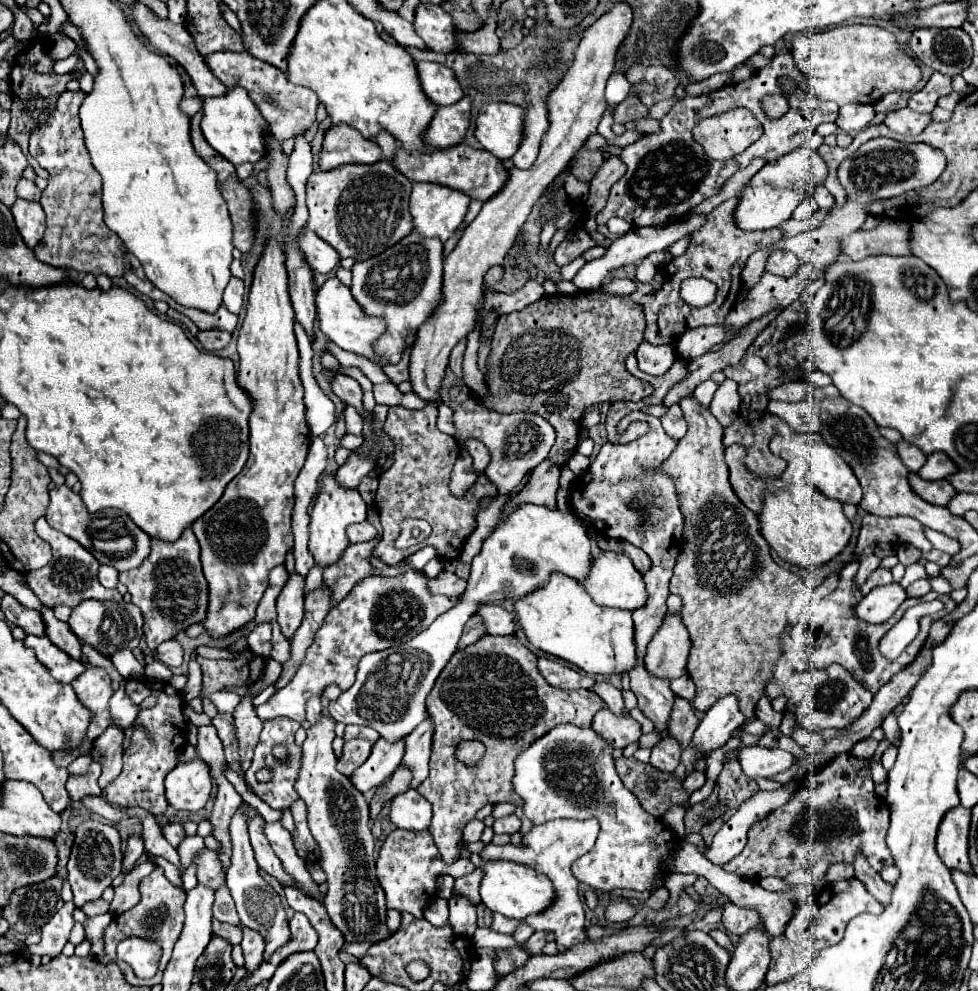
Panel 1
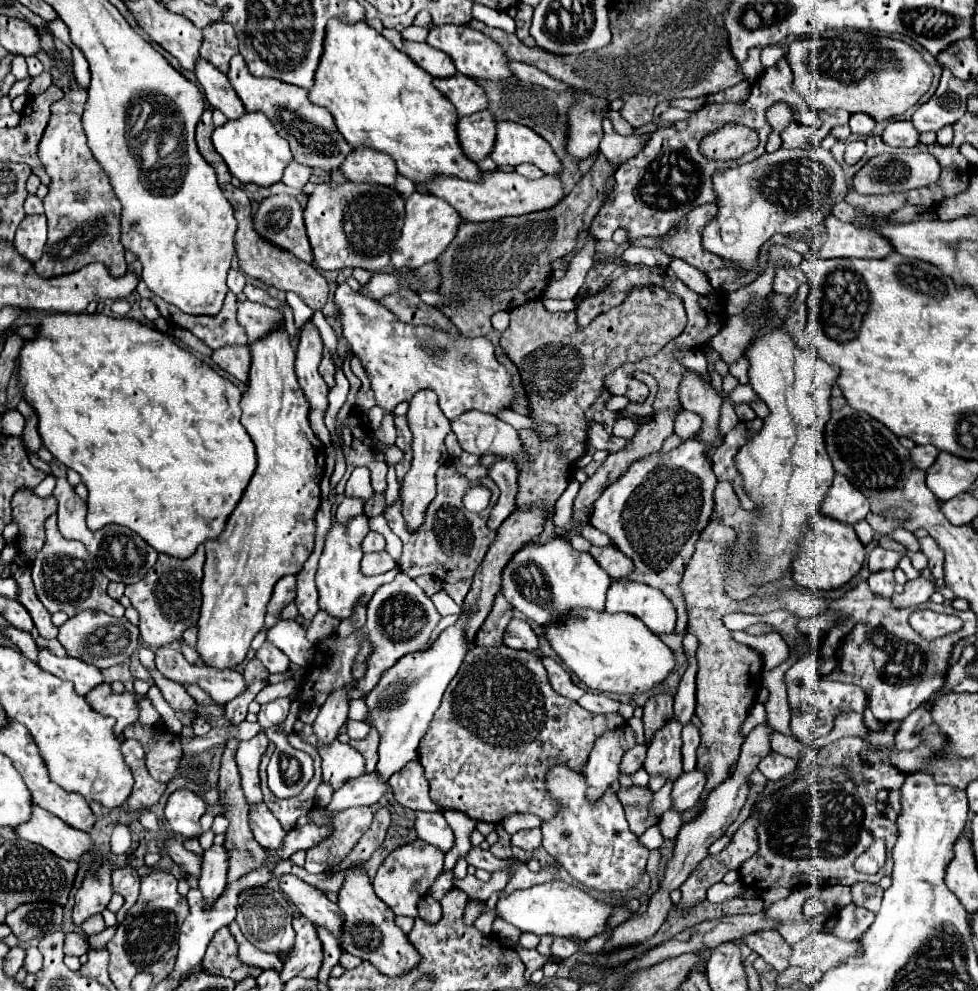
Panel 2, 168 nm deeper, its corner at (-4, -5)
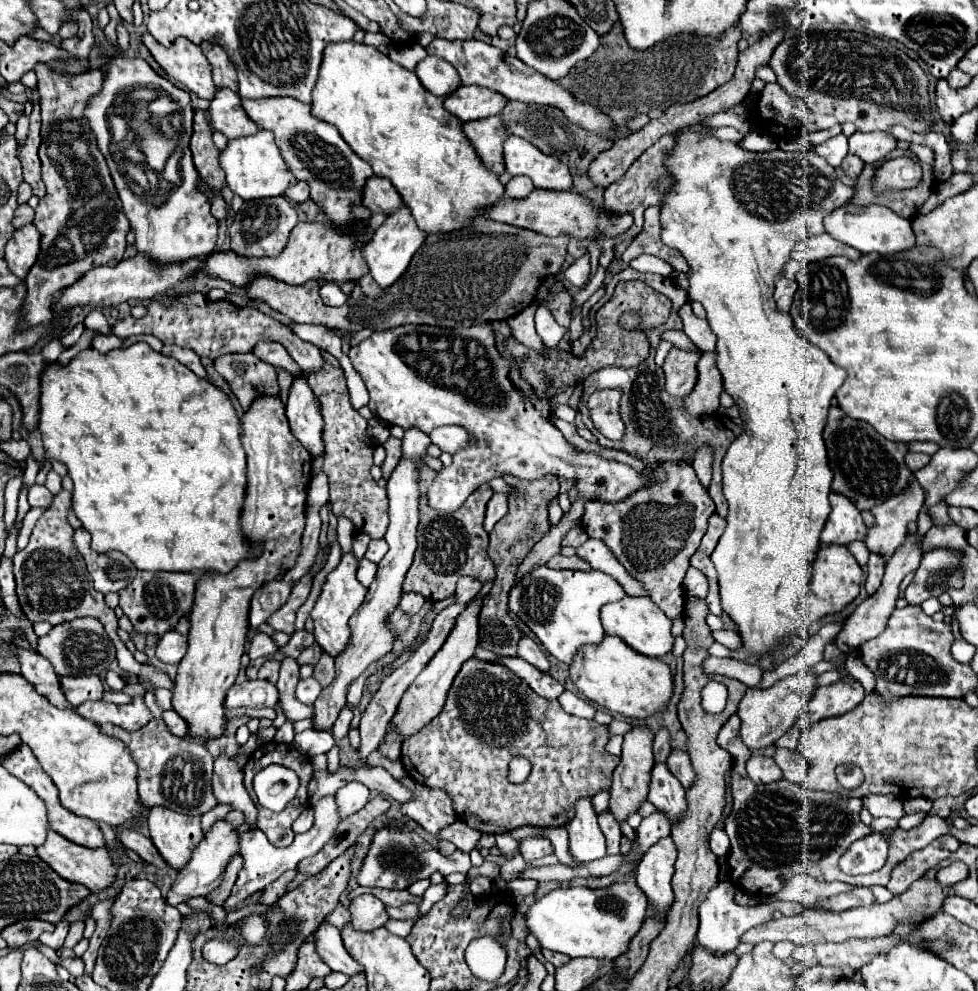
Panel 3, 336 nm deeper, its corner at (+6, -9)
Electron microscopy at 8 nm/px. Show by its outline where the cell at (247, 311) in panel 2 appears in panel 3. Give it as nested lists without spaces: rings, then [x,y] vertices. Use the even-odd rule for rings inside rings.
[[[261,340],[261,344],[255,344],[255,348],[251,352],[273,366],[281,366],[281,368],[289,370],[293,376],[301,372],[301,368],[295,364],[295,360],[291,360],[291,356],[287,356],[287,350],[283,350],[283,346],[279,342]]]

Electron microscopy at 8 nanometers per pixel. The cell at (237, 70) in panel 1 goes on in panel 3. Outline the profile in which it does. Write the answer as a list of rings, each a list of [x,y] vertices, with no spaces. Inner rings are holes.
[[[267,98],[267,100],[243,100],[247,116],[275,134],[275,142],[281,150],[283,160],[297,180],[307,180],[311,186],[311,198],[321,210],[327,212],[329,220],[343,228],[351,220],[351,204],[361,204],[363,182],[373,174],[371,166],[361,160],[341,138],[333,124],[327,124],[311,114],[311,106],[291,98]]]

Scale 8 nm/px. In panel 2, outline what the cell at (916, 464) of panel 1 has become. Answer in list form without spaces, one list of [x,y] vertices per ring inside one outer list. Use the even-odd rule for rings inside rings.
[[[915,446],[911,450],[911,460],[913,460],[913,464],[917,464],[917,468],[927,470],[935,462],[937,454],[939,454],[939,450],[933,446]]]

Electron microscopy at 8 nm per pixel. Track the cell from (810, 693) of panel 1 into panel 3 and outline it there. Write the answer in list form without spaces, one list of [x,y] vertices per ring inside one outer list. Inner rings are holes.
[[[835,682],[831,686],[819,686],[811,694],[807,708],[799,714],[799,718],[789,728],[789,732],[775,742],[775,746],[795,750],[799,744],[799,738],[803,736],[803,732],[807,732],[807,728],[811,728],[823,718],[841,716],[853,710],[861,700],[863,700],[863,686],[859,682],[853,682],[853,684]]]

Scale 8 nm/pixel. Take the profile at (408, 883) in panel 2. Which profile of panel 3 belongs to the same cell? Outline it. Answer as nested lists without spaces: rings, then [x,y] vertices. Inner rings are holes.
[[[361,894],[361,896],[353,898],[349,910],[351,910],[351,918],[353,918],[355,926],[365,932],[385,926],[385,922],[389,920],[385,904],[379,898],[375,898],[373,894]]]

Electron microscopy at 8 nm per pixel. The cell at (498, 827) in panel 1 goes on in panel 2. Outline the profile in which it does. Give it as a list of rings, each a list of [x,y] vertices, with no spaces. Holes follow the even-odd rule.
[[[535,828],[535,830],[521,830],[515,836],[511,836],[511,844],[515,844],[521,850],[527,850],[527,852],[537,850],[541,846],[541,840],[543,840],[543,834],[541,834],[539,828]]]

